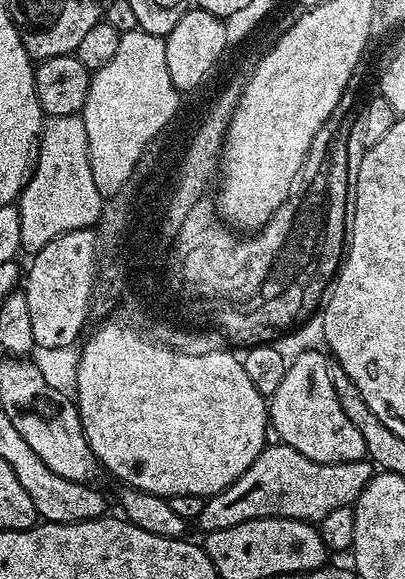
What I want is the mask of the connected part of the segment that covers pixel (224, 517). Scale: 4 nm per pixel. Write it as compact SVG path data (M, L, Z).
M283 443L269 444L254 459L254 463L230 487L207 498L202 507L202 515L195 520L204 528L205 534L234 527L259 517L289 517L295 521L319 523L330 511L338 507L353 506L374 474L371 461L339 461L338 463L318 463L298 455L294 447Z

